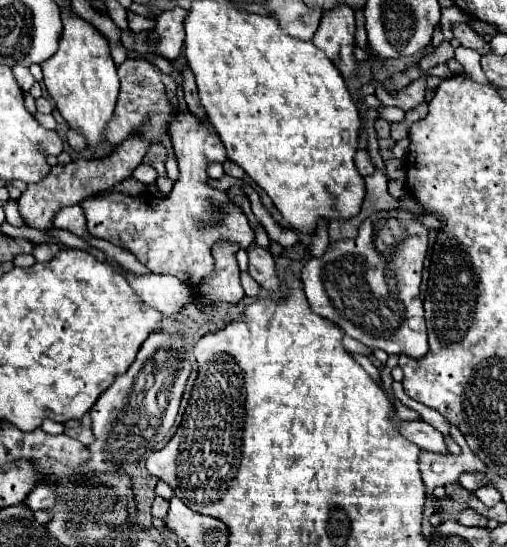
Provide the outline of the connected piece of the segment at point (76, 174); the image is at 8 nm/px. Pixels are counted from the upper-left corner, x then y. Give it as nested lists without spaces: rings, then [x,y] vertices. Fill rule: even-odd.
[[[140,135],[128,137],[126,141],[122,141],[108,157],[102,159],[76,159],[70,161],[68,165],[56,165],[52,167],[50,175],[46,179],[42,179],[40,183],[32,183],[28,185],[28,189],[22,193],[22,197],[18,199],[18,211],[20,217],[24,219],[24,223],[28,227],[34,229],[52,229],[52,221],[54,215],[70,205],[80,203],[82,199],[102,193],[106,189],[110,189],[112,185],[128,179],[132,175],[132,171],[142,163],[142,157],[146,155],[150,143],[146,139],[142,139]]]

